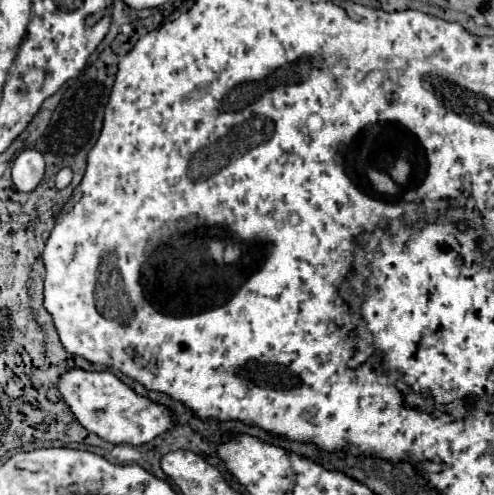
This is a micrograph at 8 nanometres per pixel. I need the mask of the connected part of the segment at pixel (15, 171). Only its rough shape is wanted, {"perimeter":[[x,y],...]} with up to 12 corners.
{"perimeter":[[24,150],[12,164],[17,190],[31,192],[45,174],[44,156]]}

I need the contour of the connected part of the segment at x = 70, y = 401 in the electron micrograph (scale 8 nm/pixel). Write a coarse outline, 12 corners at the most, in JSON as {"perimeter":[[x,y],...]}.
{"perimeter":[[68,368],[60,396],[102,440],[140,446],[174,428],[168,406],[112,372]]}

